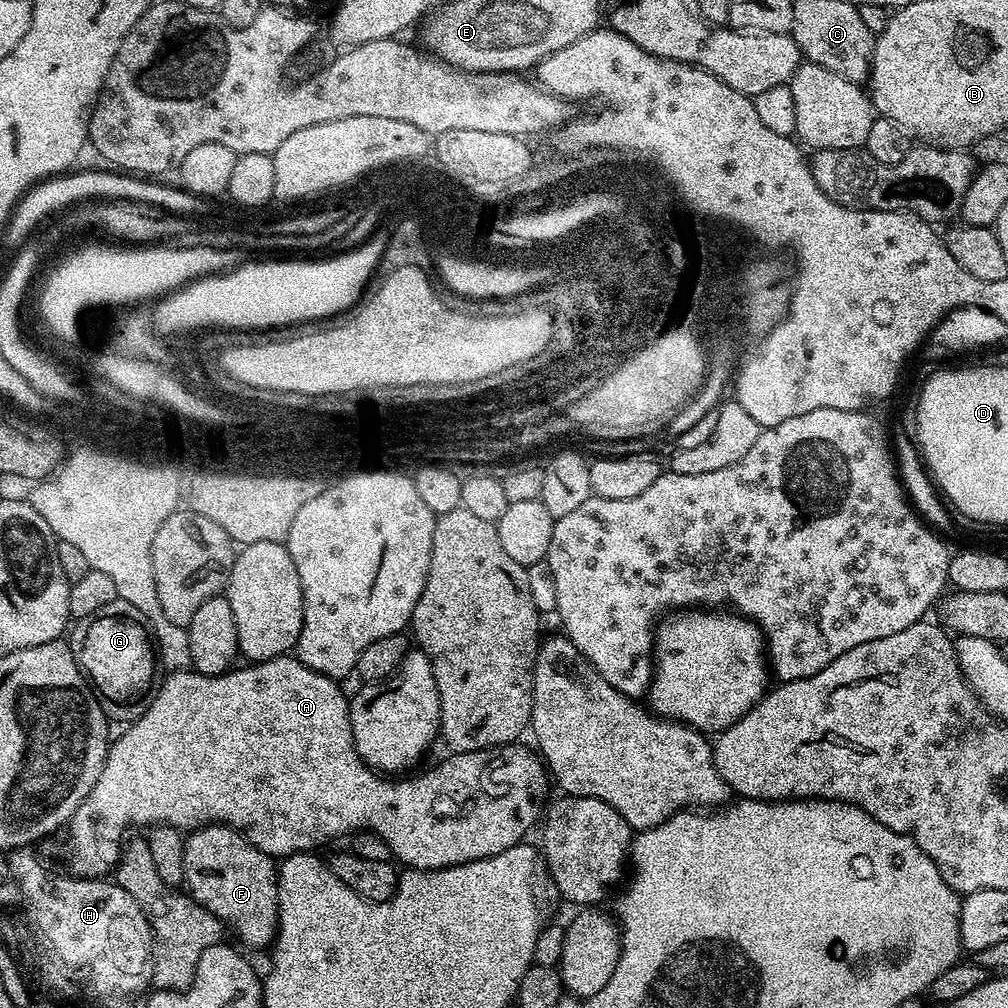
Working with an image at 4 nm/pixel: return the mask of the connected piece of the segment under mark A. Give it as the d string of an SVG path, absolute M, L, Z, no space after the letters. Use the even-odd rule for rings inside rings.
M292 654L275 656L273 660L252 662L244 667L248 668L236 666L222 673L221 676L207 676L195 670L168 672L161 679L158 698L154 698L154 702L150 702L145 712L125 727L128 729L117 740L115 737L111 741L104 769L102 774L98 774L98 782L94 782L90 794L86 794L86 798L80 803L78 810L67 825L67 871L71 875L77 878L107 877L120 862L122 845L125 843L124 835L127 834L128 828L134 827L135 824L167 826L181 830L205 828L208 824L225 824L235 832L243 834L251 844L258 846L258 850L262 850L267 856L273 858L292 856L296 852L320 850L316 848L338 839L339 836L348 838L363 830L377 836L387 846L389 853L401 865L405 864L403 866L405 869L418 872L433 872L439 868L462 866L466 862L502 854L502 850L509 850L515 844L521 843L527 837L524 835L535 824L537 827L542 816L542 805L545 803L544 795L548 792L548 784L550 785L550 776L543 759L531 747L530 749L523 748L523 743L517 742L503 744L500 748L483 748L473 752L448 754L448 757L437 768L432 768L429 772L422 773L421 776L412 776L409 780L385 778L369 768L356 753L348 709L350 700L347 695L344 697L343 690L336 685L339 683L333 677L323 676L310 670Z

